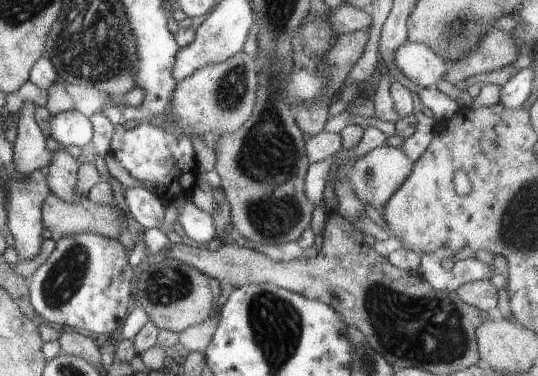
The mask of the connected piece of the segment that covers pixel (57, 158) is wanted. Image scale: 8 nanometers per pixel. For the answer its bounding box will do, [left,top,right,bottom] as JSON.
[45,149,86,204]

